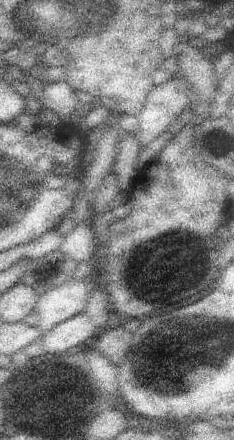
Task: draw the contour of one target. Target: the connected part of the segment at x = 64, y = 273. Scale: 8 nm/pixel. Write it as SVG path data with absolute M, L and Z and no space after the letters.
M58 250L43 258L29 261L21 283L30 286L39 296L42 292L61 286L71 279L77 265L70 256Z

